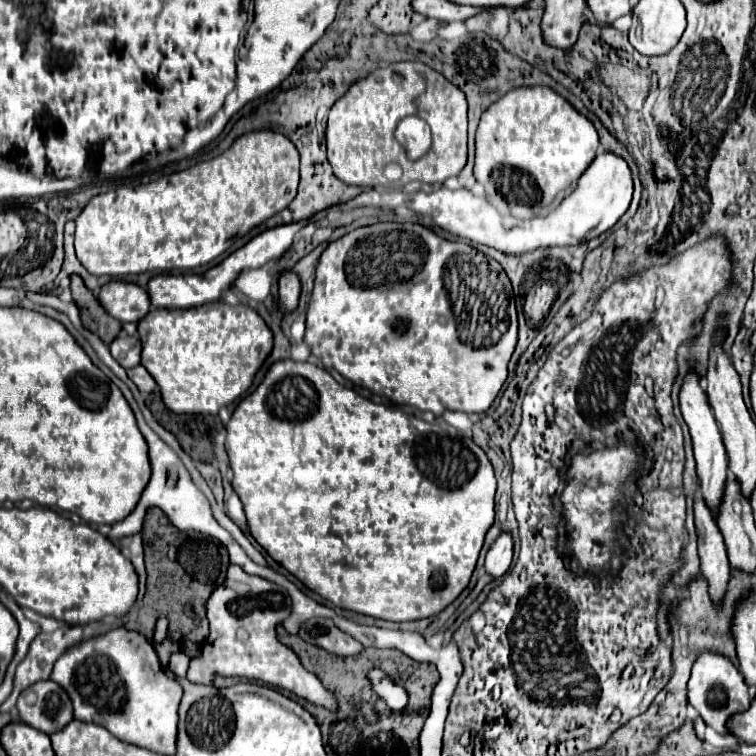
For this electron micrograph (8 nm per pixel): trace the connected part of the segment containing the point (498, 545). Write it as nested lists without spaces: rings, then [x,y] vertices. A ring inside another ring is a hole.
[[[503,531],[487,551],[487,557],[485,557],[487,573],[491,573],[493,577],[503,575],[511,565],[511,557],[513,557],[513,537],[511,533]]]

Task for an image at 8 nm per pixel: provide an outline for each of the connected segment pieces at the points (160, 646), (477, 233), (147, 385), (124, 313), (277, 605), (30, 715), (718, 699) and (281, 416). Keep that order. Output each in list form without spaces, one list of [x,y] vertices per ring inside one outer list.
[[[165,639],[163,643],[155,643],[155,649],[157,649],[157,653],[159,653],[159,659],[161,659],[163,667],[167,667],[167,661],[169,661],[169,655],[171,655],[173,651],[179,651],[181,647],[179,647],[177,643],[173,643],[173,641]]]
[[[599,151],[589,169],[581,175],[575,189],[553,209],[547,217],[523,219],[515,227],[507,229],[507,217],[501,215],[487,199],[473,195],[467,189],[447,189],[439,187],[431,193],[415,193],[411,197],[411,207],[419,215],[429,215],[439,227],[459,227],[457,233],[473,233],[473,243],[493,247],[503,253],[527,253],[539,247],[553,245],[579,245],[589,239],[599,237],[611,229],[621,215],[627,211],[633,195],[633,181],[627,163],[621,157],[615,157],[607,151]]]
[[[137,365],[137,367],[133,367],[133,369],[127,369],[127,375],[129,375],[129,379],[137,385],[137,389],[139,389],[143,395],[149,395],[149,393],[155,389],[155,381],[153,381],[153,377],[145,371],[145,367]]]
[[[109,281],[101,287],[99,293],[101,307],[121,323],[141,321],[149,311],[149,295],[135,283]]]
[[[245,573],[245,581],[241,583],[237,579],[237,583],[233,583],[233,587],[229,583],[223,583],[221,587],[217,587],[211,597],[205,603],[205,611],[209,617],[209,641],[203,643],[203,655],[199,659],[199,665],[207,665],[207,669],[191,669],[193,673],[189,673],[189,681],[191,683],[205,683],[205,685],[213,685],[213,675],[229,675],[229,677],[247,677],[253,681],[263,681],[265,685],[271,687],[279,687],[279,689],[289,689],[299,697],[309,699],[311,703],[329,703],[329,707],[333,707],[333,695],[329,695],[321,681],[316,675],[305,671],[301,667],[301,661],[297,659],[297,655],[281,645],[277,641],[275,635],[275,627],[277,623],[281,623],[289,613],[291,613],[291,597],[287,595],[287,591],[283,587],[277,587],[275,583],[269,583],[261,577],[253,577]]]
[[[45,679],[45,681],[37,681],[27,691],[37,693],[39,699],[35,705],[27,705],[23,695],[19,697],[17,711],[23,723],[51,735],[53,731],[59,731],[73,719],[71,699],[59,683]]]
[[[715,651],[701,653],[697,657],[697,661],[693,663],[693,671],[691,671],[689,687],[687,687],[687,697],[689,697],[689,703],[699,711],[703,721],[707,725],[711,725],[721,735],[727,733],[725,723],[727,723],[729,715],[749,707],[749,695],[747,695],[743,675],[739,673],[739,669],[733,665],[733,661],[729,657],[725,659],[725,655],[715,653]]]
[[[281,359],[281,361],[275,361],[275,363],[269,367],[269,371],[267,371],[263,383],[261,383],[251,395],[247,395],[245,399],[241,399],[239,405],[235,407],[235,411],[233,411],[233,415],[231,415],[231,419],[229,419],[229,423],[227,423],[225,451],[227,451],[227,455],[229,455],[229,467],[233,469],[233,481],[231,481],[231,485],[233,485],[233,491],[239,495],[239,499],[241,499],[241,503],[243,503],[243,509],[245,509],[245,515],[247,515],[249,533],[251,533],[253,539],[269,553],[269,557],[271,557],[273,561],[277,561],[277,563],[279,563],[281,567],[285,567],[291,575],[295,575],[307,589],[311,589],[313,593],[317,593],[317,595],[321,595],[323,599],[331,601],[335,607],[349,609],[349,611],[355,611],[355,613],[363,613],[363,615],[371,615],[371,617],[377,617],[377,619],[381,619],[381,617],[419,617],[419,619],[425,619],[425,617],[431,617],[431,615],[441,613],[441,611],[443,611],[449,603],[453,603],[453,601],[457,599],[457,595],[469,585],[469,579],[471,579],[473,569],[475,569],[475,565],[477,565],[479,551],[481,551],[481,547],[483,547],[485,533],[487,533],[487,529],[493,525],[493,517],[495,517],[495,511],[493,511],[493,497],[495,497],[497,481],[495,481],[493,467],[491,467],[491,463],[489,463],[485,451],[483,451],[479,445],[475,445],[475,443],[471,441],[471,439],[473,440],[473,425],[471,425],[471,429],[463,429],[463,431],[457,429],[457,427],[453,429],[453,425],[449,425],[449,427],[445,429],[445,427],[441,427],[439,423],[427,423],[427,421],[420,419],[421,413],[428,411],[420,411],[419,416],[419,414],[413,413],[414,410],[417,409],[416,407],[411,407],[411,405],[395,405],[393,401],[390,401],[390,403],[390,405],[377,405],[377,403],[365,399],[365,397],[359,395],[357,391],[353,391],[353,389],[349,389],[349,387],[345,387],[345,385],[341,385],[341,383],[337,383],[323,367],[317,367],[317,365],[313,365],[313,363],[299,363],[299,361],[293,361],[293,359]]]

